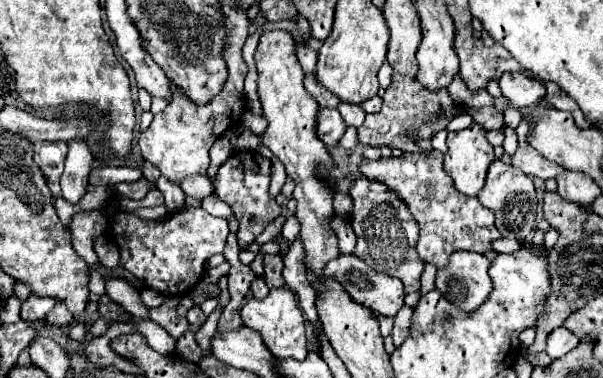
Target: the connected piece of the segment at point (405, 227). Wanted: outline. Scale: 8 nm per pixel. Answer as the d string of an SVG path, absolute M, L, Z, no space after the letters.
M366 177L352 181L350 197L354 201L354 207L348 217L352 231L356 235L354 255L360 257L374 271L398 277L404 283L404 293L418 291L424 263L420 255L416 255L418 223L408 211L408 207L400 203L396 193L390 191L384 183L370 181Z

